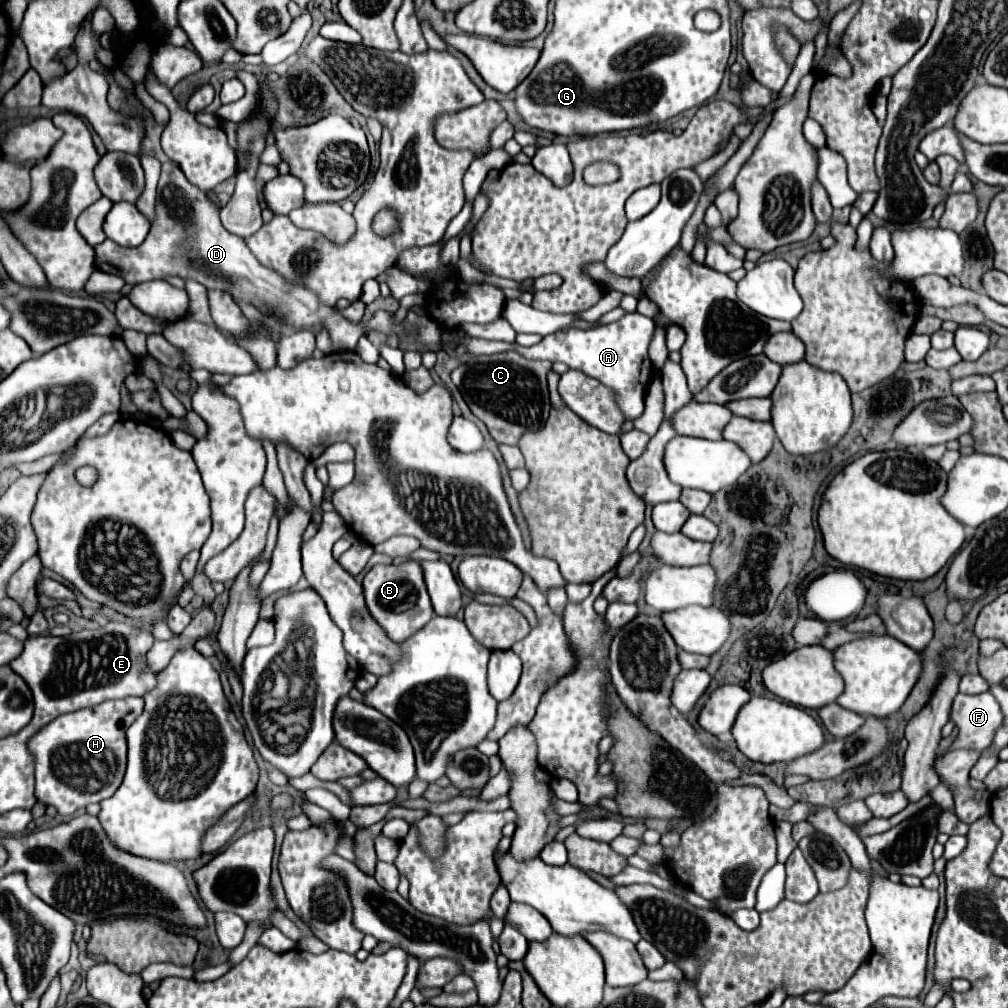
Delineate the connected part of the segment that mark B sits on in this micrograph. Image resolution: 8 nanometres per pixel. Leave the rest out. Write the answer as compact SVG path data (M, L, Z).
M408 561L404 565L374 565L366 573L362 587L370 615L396 643L406 641L432 619L434 609L424 585L424 577L420 573L420 565L416 565L416 561Z

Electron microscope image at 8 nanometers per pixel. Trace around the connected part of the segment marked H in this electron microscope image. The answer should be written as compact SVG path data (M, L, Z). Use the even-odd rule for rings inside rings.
M142 697L104 701L94 707L64 713L54 721L50 721L48 725L44 725L36 735L32 735L28 741L28 751L34 755L34 767L36 767L36 799L42 801L44 805L56 807L60 815L74 815L78 809L84 809L90 803L100 803L108 799L122 783L126 771L126 729L142 713L142 707L144 707Z

